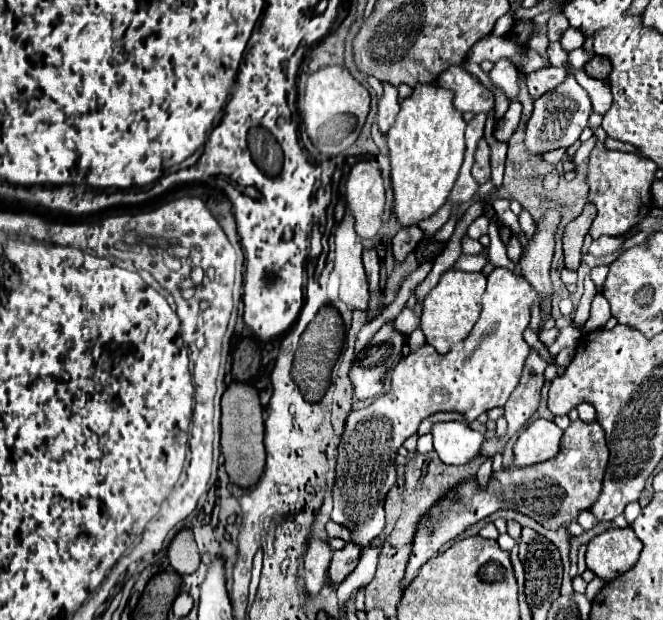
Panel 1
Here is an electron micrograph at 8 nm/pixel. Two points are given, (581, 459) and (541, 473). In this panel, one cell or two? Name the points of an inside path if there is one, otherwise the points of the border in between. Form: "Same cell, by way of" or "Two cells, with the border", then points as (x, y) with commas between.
Same cell, by way of (564, 471)

